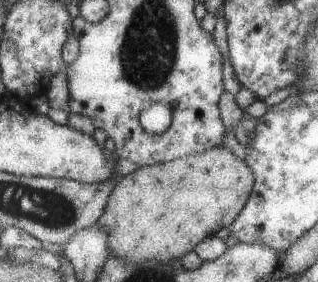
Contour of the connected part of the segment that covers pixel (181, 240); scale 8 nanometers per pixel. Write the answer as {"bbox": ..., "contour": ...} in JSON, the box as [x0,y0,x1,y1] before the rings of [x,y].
{"bbox":[98,147,256,263],"contour":[[[215,147],[168,163],[144,165],[119,182],[98,224],[109,232],[110,254],[127,263],[150,260],[169,263],[179,258],[183,260],[184,256],[195,251],[205,239],[221,232],[223,228],[231,228],[248,206],[256,182],[256,172],[247,159],[241,160],[235,152],[225,147]]]}

